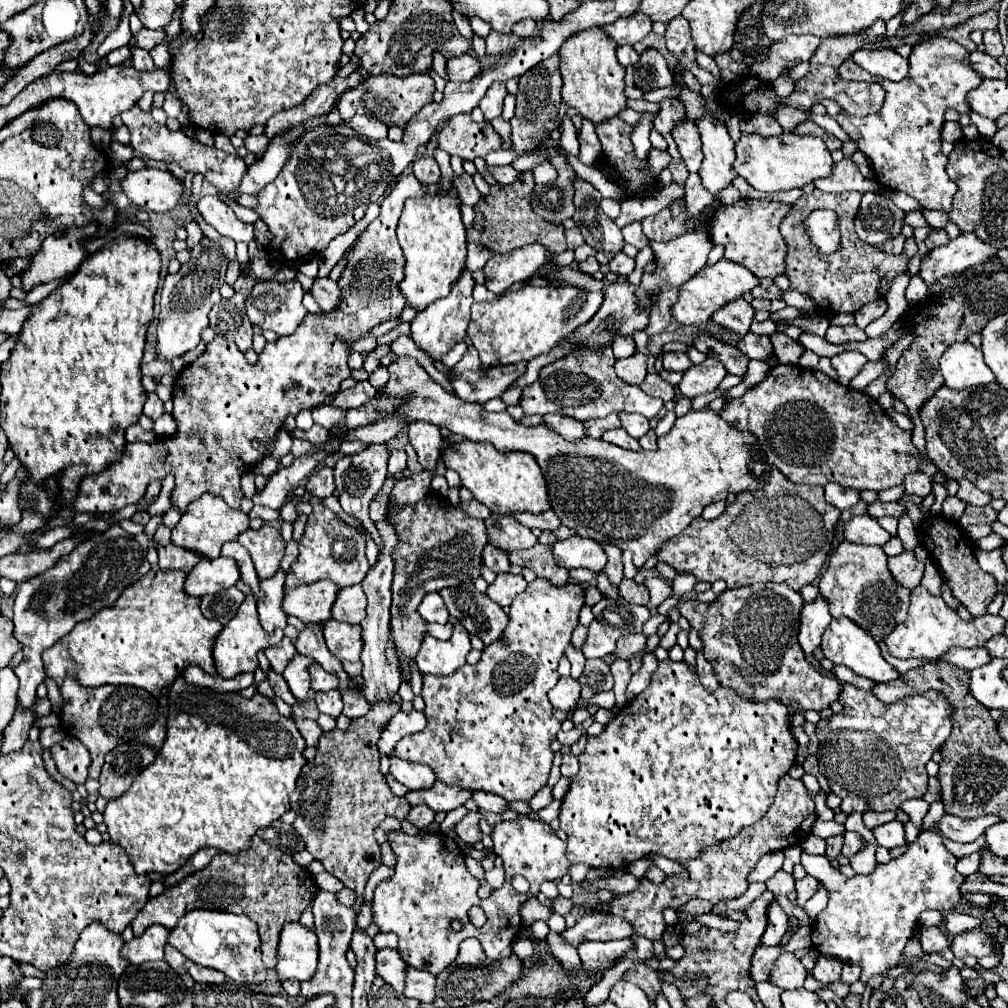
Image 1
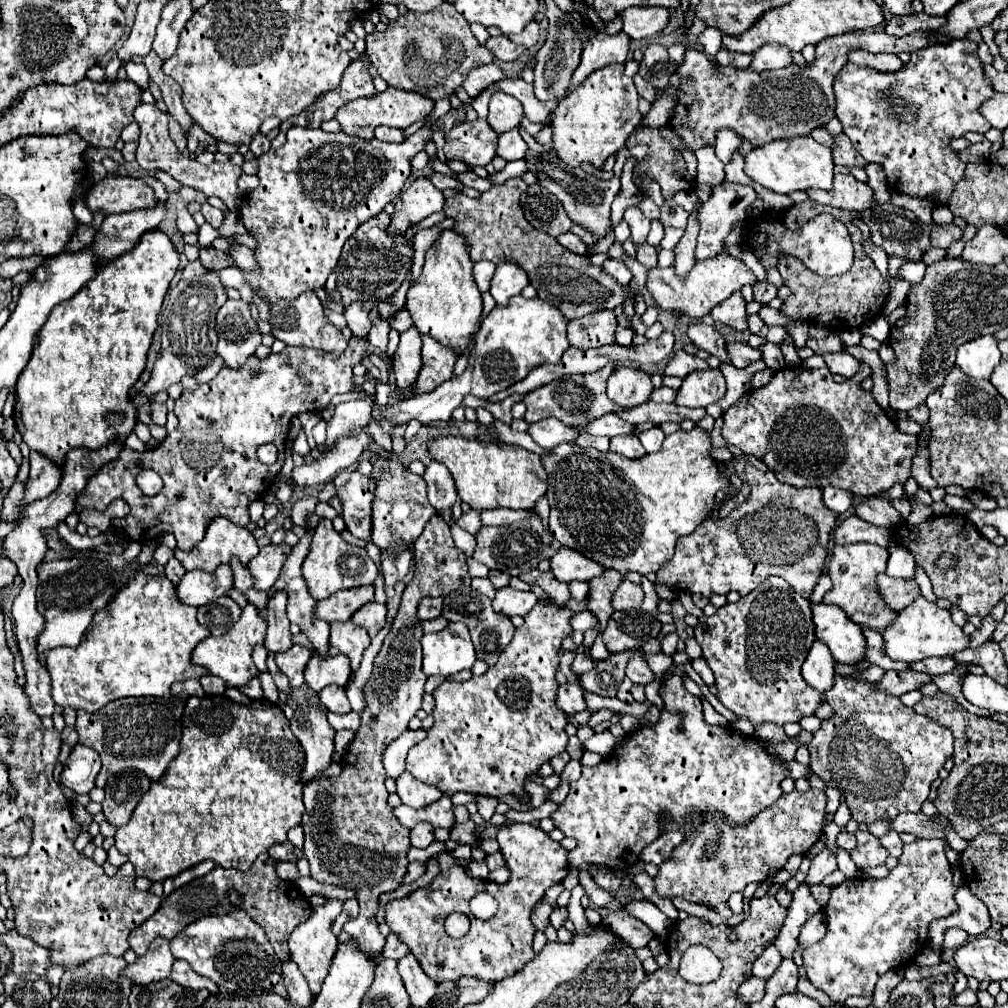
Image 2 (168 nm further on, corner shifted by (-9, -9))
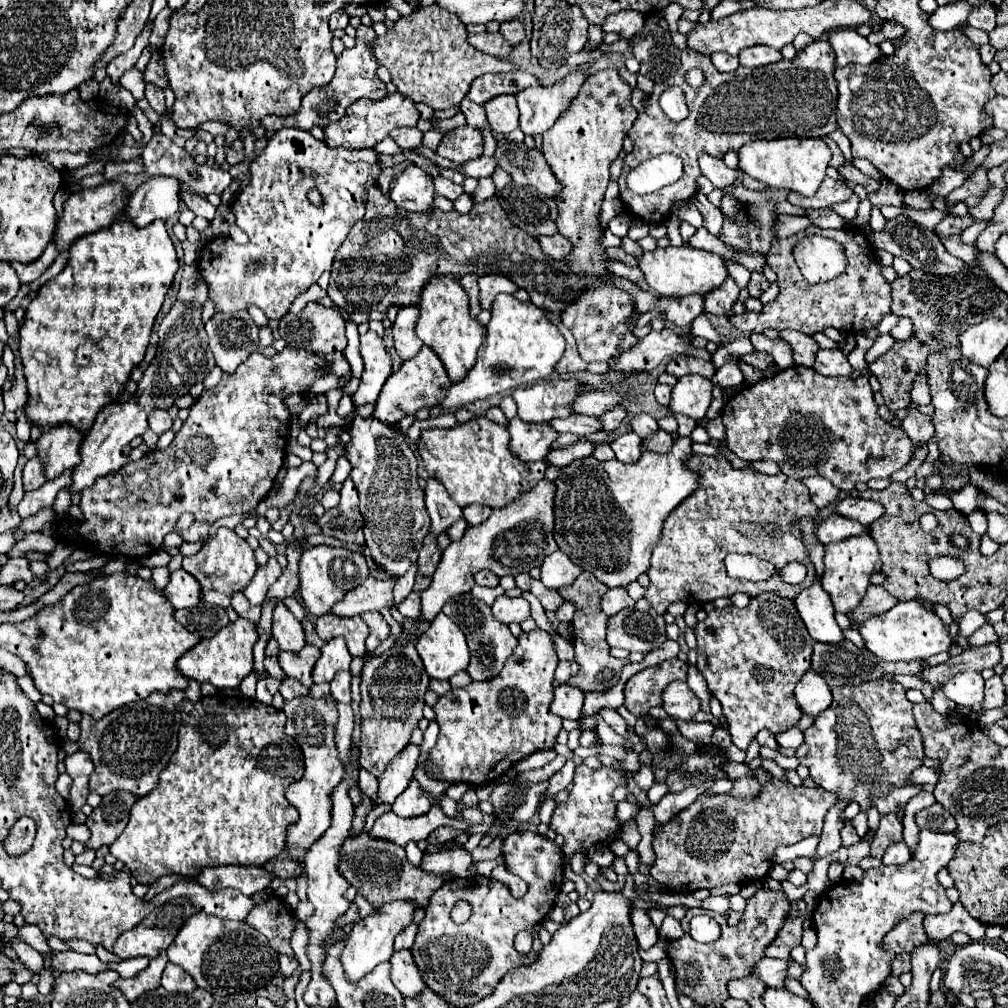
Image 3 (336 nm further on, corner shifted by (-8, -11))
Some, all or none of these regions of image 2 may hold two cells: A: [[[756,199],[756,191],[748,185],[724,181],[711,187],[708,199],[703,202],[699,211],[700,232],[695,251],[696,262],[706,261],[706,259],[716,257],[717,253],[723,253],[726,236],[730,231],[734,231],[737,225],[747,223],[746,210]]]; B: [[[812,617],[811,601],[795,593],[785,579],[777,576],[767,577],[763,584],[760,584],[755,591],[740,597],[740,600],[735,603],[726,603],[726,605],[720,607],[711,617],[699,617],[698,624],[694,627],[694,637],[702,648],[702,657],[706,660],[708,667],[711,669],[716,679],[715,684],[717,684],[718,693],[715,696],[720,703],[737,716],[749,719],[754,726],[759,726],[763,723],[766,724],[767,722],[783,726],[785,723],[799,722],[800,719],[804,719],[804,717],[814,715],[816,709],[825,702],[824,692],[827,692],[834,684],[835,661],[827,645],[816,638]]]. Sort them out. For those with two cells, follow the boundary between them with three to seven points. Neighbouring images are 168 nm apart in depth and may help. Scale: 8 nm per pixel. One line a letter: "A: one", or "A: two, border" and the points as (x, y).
A: one
B: two, border (816, 639), (812, 642), (801, 664), (800, 672), (807, 684), (823, 694)

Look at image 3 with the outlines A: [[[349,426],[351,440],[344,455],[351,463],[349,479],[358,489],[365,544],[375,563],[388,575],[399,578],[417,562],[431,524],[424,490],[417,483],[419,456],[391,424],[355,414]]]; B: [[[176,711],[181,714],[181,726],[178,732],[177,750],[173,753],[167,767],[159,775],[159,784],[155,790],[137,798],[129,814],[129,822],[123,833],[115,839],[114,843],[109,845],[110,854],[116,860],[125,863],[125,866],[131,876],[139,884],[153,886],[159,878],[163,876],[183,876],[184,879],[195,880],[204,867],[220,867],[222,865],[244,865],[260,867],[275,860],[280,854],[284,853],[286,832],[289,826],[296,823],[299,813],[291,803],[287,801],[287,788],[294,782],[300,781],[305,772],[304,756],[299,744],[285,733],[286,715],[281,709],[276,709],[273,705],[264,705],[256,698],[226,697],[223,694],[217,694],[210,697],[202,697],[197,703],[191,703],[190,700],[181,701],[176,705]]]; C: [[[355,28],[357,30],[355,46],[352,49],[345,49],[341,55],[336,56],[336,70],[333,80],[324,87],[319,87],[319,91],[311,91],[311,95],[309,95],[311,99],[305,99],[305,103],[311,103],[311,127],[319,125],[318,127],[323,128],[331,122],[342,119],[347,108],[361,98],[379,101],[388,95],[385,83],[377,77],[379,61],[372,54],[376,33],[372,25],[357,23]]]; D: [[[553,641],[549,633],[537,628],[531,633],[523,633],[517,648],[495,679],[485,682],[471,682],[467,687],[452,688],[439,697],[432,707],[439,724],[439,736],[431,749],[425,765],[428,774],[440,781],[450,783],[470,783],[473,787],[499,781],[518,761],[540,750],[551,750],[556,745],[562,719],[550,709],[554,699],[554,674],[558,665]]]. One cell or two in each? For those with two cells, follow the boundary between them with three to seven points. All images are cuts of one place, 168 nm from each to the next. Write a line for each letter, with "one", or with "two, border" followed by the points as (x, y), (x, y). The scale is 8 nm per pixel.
A: one
B: one
C: one
D: one

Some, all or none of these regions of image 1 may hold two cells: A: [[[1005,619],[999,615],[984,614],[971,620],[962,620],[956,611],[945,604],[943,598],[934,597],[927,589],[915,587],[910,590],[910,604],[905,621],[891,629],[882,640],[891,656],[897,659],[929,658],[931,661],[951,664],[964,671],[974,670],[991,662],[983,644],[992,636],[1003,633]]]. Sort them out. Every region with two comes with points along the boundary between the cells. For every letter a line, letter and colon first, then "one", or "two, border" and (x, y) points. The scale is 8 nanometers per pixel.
A: two, border (981, 647), (954, 646), (947, 649), (938, 660)

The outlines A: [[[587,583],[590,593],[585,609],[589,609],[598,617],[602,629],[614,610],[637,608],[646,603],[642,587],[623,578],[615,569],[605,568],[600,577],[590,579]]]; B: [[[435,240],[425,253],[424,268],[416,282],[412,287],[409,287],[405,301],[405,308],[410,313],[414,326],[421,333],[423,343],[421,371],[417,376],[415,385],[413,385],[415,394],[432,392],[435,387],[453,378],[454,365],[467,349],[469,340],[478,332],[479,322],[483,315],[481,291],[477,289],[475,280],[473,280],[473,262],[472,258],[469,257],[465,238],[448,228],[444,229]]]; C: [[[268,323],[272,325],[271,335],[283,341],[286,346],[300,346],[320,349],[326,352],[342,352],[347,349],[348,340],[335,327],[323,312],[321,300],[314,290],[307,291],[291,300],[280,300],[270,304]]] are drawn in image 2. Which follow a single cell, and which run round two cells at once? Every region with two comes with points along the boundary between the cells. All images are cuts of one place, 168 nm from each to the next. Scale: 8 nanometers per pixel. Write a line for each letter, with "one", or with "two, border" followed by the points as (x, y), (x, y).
A: two, border (623, 578), (611, 596), (611, 605), (614, 609)
B: two, border (421, 334), (426, 333), (433, 336), (442, 344), (455, 349), (460, 354)
C: one

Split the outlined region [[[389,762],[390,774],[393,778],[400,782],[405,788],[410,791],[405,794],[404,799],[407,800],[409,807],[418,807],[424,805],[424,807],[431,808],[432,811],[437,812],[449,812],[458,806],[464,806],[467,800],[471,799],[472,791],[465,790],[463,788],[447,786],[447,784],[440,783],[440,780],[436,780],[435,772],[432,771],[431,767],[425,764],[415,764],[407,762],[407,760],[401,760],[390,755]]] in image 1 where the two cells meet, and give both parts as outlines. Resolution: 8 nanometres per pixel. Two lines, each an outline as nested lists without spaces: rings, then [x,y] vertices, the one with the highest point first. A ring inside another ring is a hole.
[[[394,754],[390,757],[390,774],[410,791],[423,791],[435,783],[436,776],[431,767],[401,760]]]
[[[436,780],[431,788],[426,788],[423,791],[409,791],[405,794],[404,799],[407,800],[409,807],[418,807],[424,805],[424,807],[431,808],[432,811],[437,812],[449,812],[458,806],[464,806],[467,800],[471,799],[472,791],[465,790],[463,788],[447,786],[447,784],[440,783],[440,780]]]

